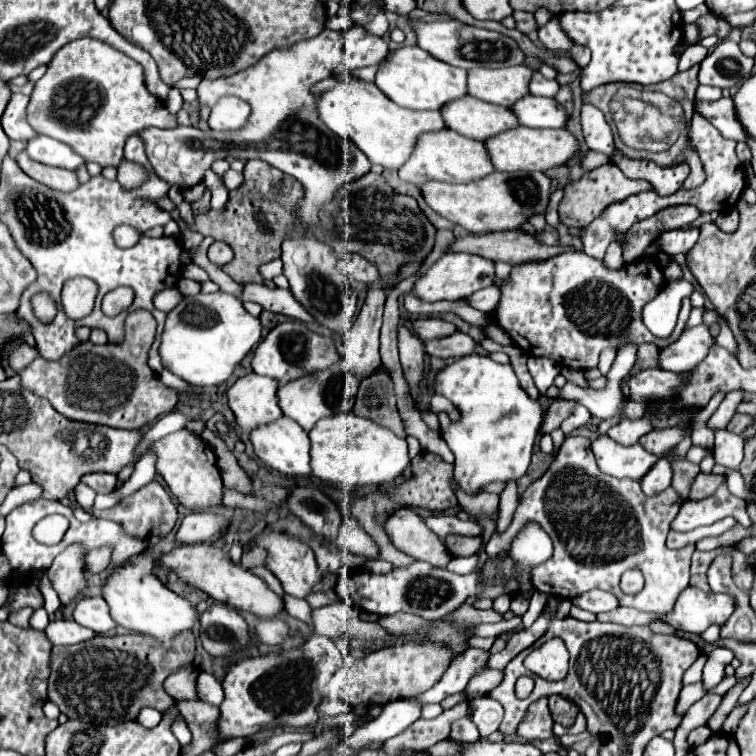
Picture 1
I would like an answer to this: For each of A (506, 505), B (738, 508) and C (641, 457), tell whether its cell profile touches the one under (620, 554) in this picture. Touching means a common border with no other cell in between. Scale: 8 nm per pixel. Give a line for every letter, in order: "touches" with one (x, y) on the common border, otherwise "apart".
A: touches (509, 523)
B: touches (677, 515)
C: touches (602, 470)

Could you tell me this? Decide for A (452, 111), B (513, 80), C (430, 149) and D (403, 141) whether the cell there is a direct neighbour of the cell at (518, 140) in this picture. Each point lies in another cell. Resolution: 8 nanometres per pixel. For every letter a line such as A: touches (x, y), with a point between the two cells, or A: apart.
A: touches (501, 132)
B: apart
C: touches (488, 156)
D: apart

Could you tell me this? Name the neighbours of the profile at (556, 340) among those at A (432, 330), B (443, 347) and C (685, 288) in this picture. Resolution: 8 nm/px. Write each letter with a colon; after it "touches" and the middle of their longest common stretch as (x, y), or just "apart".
A: apart
B: apart
C: touches (676, 320)

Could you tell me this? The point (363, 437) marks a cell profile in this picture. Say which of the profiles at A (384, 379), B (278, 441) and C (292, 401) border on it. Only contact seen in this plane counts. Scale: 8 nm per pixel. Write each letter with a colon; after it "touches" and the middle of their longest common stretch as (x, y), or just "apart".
A: touches (378, 424)
B: touches (309, 453)
C: touches (328, 416)

